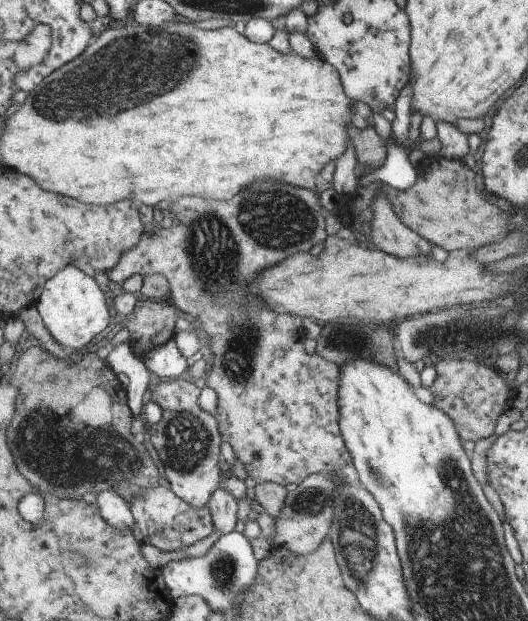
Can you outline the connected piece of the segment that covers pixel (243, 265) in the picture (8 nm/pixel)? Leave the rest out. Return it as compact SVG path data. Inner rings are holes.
M258 181L258 185L250 185L250 189L242 189L242 193L236 193L230 201L212 201L199 197L182 197L178 201L168 204L170 211L176 219L176 223L166 228L166 231L158 231L158 235L154 233L146 233L142 239L138 241L138 245L130 251L126 251L118 265L114 269L106 272L108 280L115 283L124 283L126 279L130 279L134 273L142 274L144 277L147 274L162 274L168 278L170 283L171 293L168 301L180 309L180 312L188 319L198 319L199 328L205 331L210 338L210 351L212 352L213 368L208 373L207 386L215 390L218 397L217 421L221 436L226 443L234 449L234 453L244 465L248 475L259 483L279 483L287 485L295 483L301 484L308 476L312 474L335 474L342 471L346 465L353 463L353 457L348 449L345 438L342 437L341 428L341 405L338 405L338 387L340 387L340 377L342 371L332 362L328 362L322 357L313 355L310 356L304 349L304 330L302 330L303 318L292 314L279 314L273 309L270 309L260 295L256 295L254 291L250 291L250 287L257 281L266 269L273 268L274 265L284 261L288 257L292 257L297 253L308 253L314 245L322 243L328 237L326 231L326 214L325 209L322 209L318 196L314 190L300 189L288 183L278 183L278 181Z

